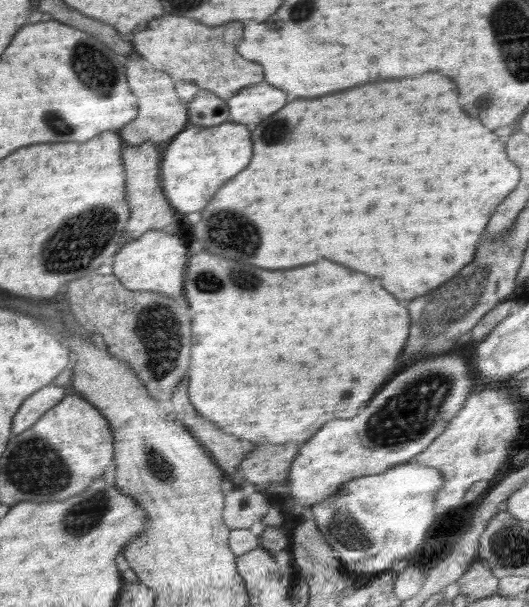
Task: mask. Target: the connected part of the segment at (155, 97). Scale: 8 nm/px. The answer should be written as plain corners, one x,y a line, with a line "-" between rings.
130,54
123,57
125,73
128,78
128,86
132,94
138,99
138,114
136,120
132,120
118,130
124,144
136,146
150,141
156,146
170,142
176,134
182,132
187,124
187,102
180,100
174,92
174,79
165,72
158,72
154,66
138,54

